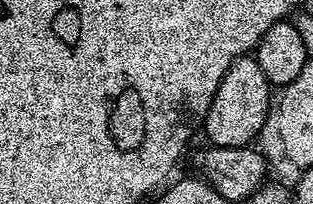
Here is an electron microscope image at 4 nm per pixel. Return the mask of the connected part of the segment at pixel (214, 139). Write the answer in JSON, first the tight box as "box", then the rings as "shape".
{"box":[203,55,271,148],"shape":[[[252,55],[238,58],[231,70],[223,74],[223,82],[219,82],[219,90],[215,90],[211,110],[207,110],[203,132],[209,135],[208,143],[236,148],[252,145],[253,139],[264,130],[265,123],[271,120],[269,91],[271,85],[263,70],[259,70],[259,62]]]}

